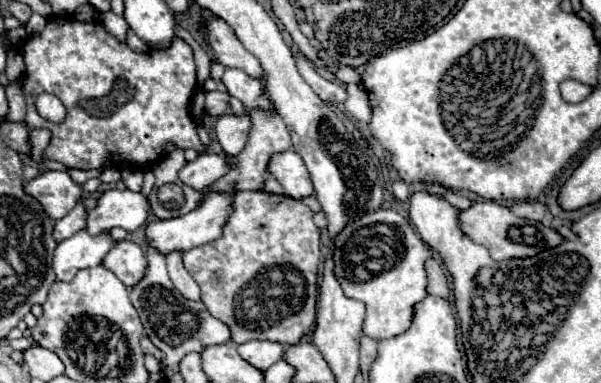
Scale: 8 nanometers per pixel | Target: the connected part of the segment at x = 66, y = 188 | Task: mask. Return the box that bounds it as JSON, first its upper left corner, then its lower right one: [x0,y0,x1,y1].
[26,172,82,220]

